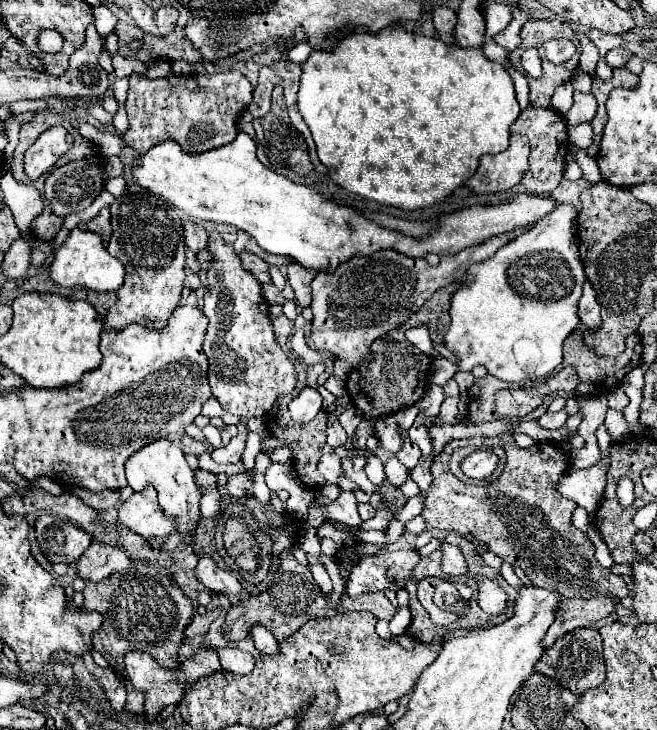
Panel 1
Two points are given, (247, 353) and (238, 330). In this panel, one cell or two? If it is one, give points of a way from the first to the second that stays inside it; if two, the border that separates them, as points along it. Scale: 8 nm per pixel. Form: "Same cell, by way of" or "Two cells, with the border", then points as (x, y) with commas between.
Same cell, by way of (245, 342)

